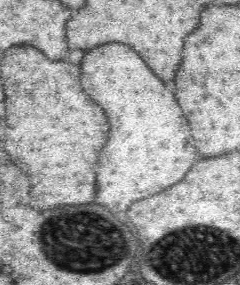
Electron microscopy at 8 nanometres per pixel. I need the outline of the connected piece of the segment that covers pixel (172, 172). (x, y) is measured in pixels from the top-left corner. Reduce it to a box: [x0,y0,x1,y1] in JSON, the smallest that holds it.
[80,43,198,214]

